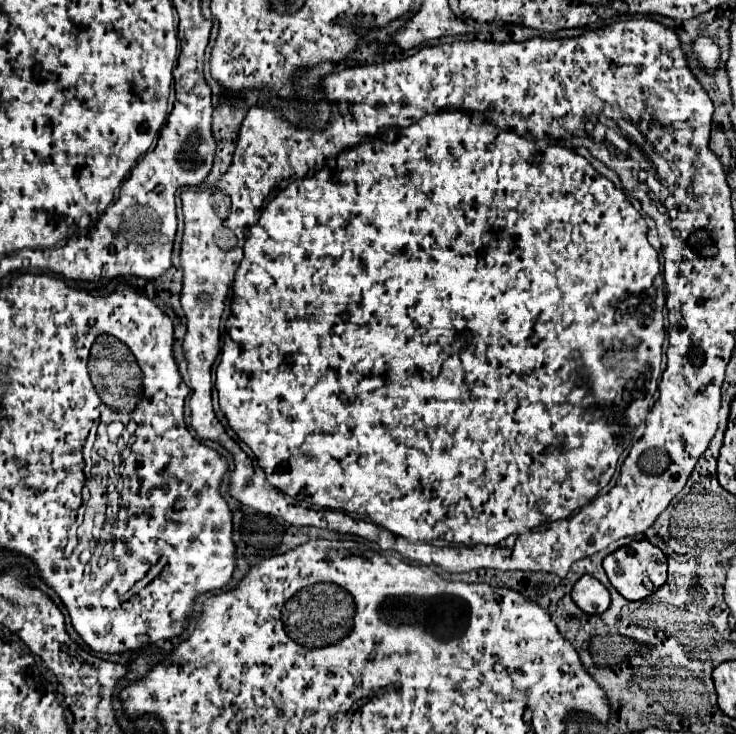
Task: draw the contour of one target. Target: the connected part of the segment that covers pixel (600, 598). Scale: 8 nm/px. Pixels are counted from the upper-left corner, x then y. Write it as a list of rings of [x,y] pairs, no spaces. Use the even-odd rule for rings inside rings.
[[[583,574],[577,584],[573,586],[573,602],[585,612],[585,614],[601,614],[609,608],[611,596],[609,590],[593,576]]]

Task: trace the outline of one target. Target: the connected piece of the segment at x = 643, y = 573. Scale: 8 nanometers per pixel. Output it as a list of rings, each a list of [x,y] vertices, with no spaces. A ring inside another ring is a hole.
[[[633,540],[631,544],[611,552],[603,560],[603,568],[613,588],[627,600],[643,600],[667,580],[667,556],[647,540]]]

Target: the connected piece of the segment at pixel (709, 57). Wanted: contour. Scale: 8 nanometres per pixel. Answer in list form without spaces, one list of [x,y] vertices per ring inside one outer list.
[[[701,36],[701,38],[695,40],[693,48],[695,48],[701,64],[705,66],[705,70],[707,72],[715,72],[717,70],[717,62],[719,62],[719,46],[711,38]]]

